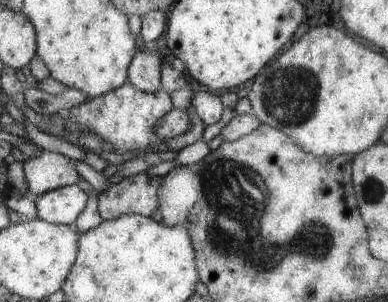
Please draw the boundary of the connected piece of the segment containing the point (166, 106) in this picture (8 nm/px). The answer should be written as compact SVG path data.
M127 80L119 89L99 97L89 97L85 103L71 108L67 115L77 122L81 131L100 135L107 139L117 154L124 154L164 140L155 134L155 130L158 129L158 122L174 108L169 91L144 92Z

